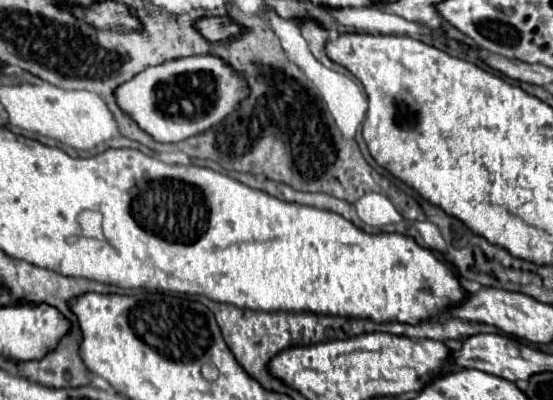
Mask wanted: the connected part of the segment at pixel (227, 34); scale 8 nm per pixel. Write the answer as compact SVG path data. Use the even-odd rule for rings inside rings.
M202 18L196 22L196 26L202 32L202 36L210 42L228 42L240 34L240 26L232 24L226 18Z

